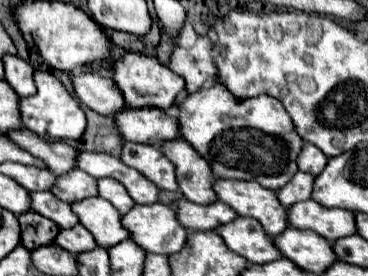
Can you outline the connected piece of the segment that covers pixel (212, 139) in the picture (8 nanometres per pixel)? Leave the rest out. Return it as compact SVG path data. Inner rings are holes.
M215 84L187 94L177 108L181 138L187 140L205 160L209 160L215 178L257 180L263 188L279 190L291 180L297 166L301 172L317 176L327 164L327 156L323 156L319 148L303 144L283 104L273 96L261 94L239 102L239 98L233 98L221 84Z

